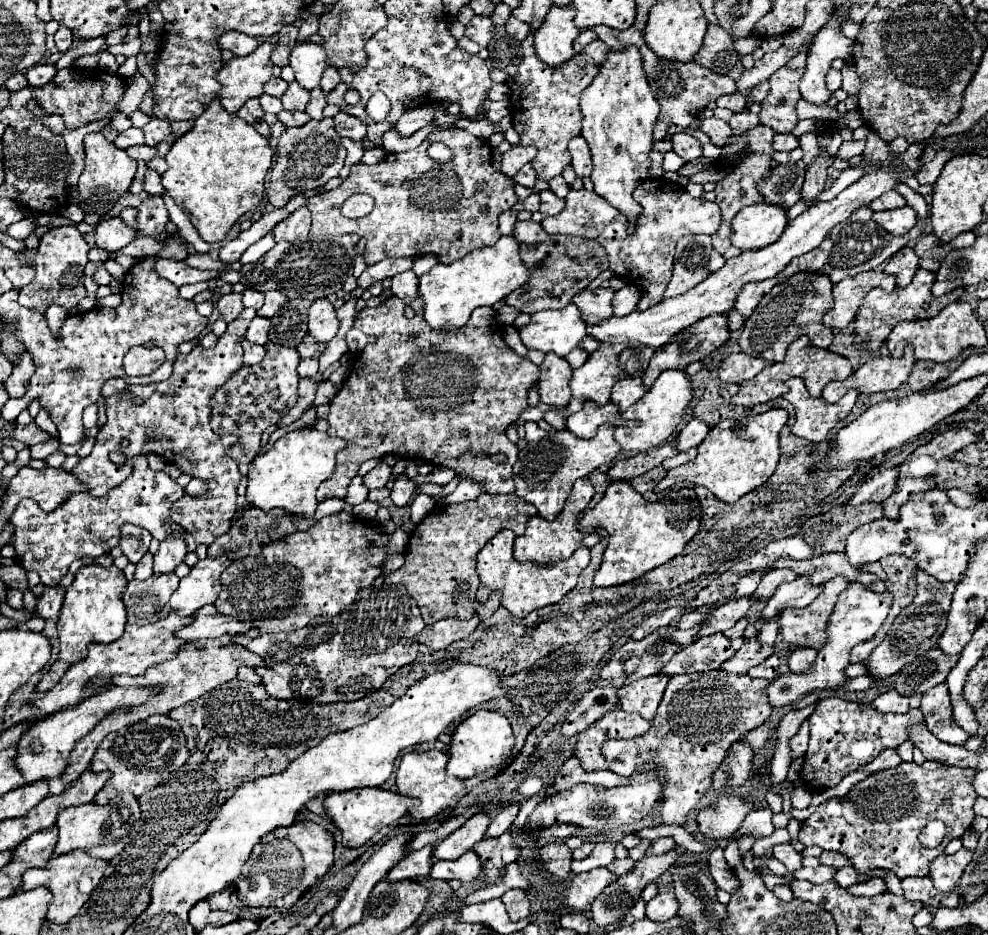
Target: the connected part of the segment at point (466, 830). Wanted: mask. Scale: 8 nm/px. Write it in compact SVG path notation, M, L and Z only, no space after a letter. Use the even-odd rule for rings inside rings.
M476 813L476 817L470 817L456 833L448 835L436 845L434 859L458 859L466 851L470 851L478 841L482 841L488 825L490 817L486 813Z

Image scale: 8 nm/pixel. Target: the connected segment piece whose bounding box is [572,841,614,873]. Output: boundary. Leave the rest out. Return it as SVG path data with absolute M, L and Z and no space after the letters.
M604 841L596 843L594 851L586 859L572 863L572 873L582 873L582 871L590 871L590 869L597 867L606 867L612 859L614 859L614 845L604 843Z

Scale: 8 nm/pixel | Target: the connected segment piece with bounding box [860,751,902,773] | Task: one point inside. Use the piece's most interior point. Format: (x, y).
(890, 759)

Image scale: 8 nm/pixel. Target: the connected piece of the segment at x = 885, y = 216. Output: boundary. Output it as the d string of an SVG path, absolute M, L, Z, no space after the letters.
M904 205L904 207L898 207L898 209L874 213L872 219L880 227L888 229L888 233L892 233L892 235L904 235L904 233L908 233L916 225L918 215L916 215L916 211L912 207Z

